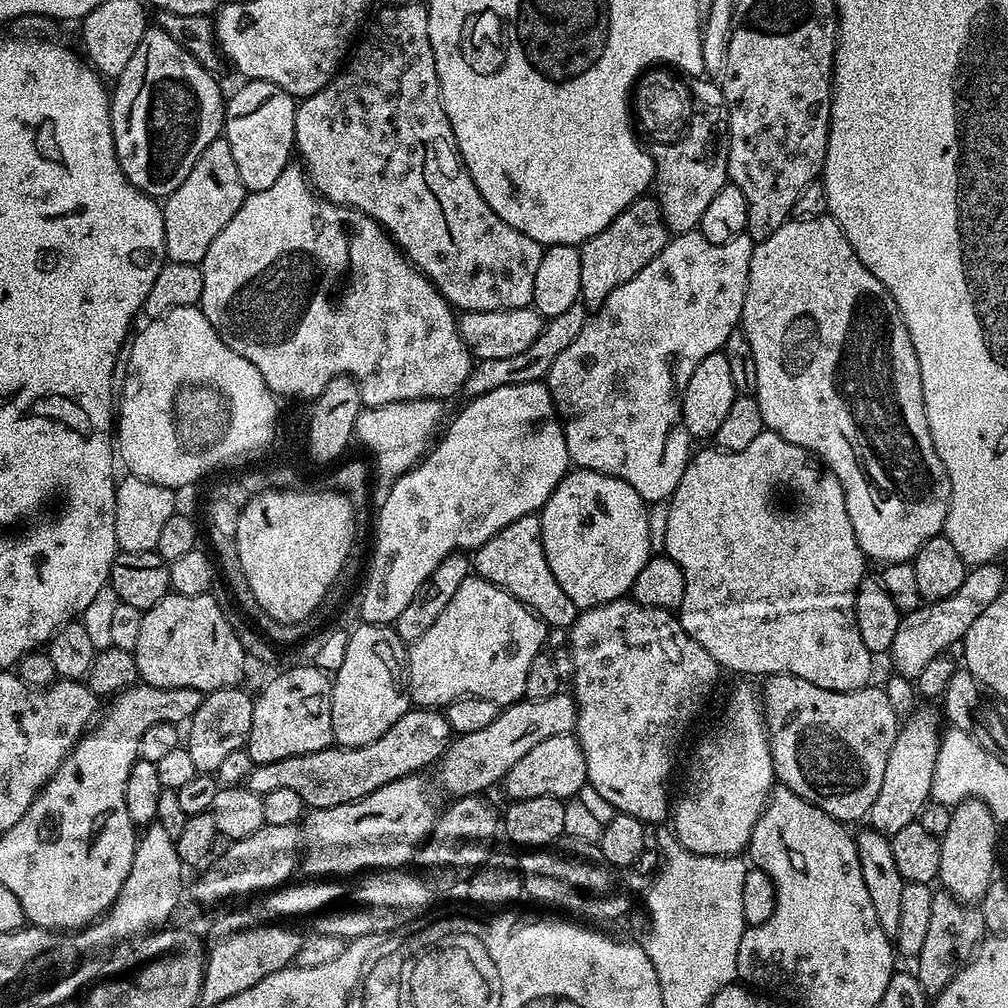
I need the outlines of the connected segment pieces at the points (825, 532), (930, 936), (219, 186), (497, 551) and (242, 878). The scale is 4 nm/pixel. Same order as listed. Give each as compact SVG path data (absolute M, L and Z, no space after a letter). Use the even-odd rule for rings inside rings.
M763 431L737 452L725 452L715 446L704 448L693 455L682 474L682 482L674 490L667 501L668 517L666 518L666 542L663 551L682 570L686 578L686 594L678 609L678 619L682 630L714 658L725 673L737 672L740 678L760 676L767 678L777 674L791 674L798 678L806 678L806 682L814 682L814 686L822 686L822 690L835 692L853 692L859 688L867 688L873 683L872 660L874 654L866 650L866 642L862 642L862 634L858 634L856 621L856 595L858 586L866 575L866 557L858 546L858 538L854 534L854 526L850 526L850 514L846 514L846 498L838 478L811 452L802 446L794 446L794 442L786 442L778 434Z
M943 890L937 891L930 906L930 930L926 930L926 942L922 942L922 950L915 961L916 968L914 967L914 974L924 991L939 994L972 959L985 936L986 929L980 910L949 896Z
M218 138L202 150L198 162L186 174L182 186L163 201L164 233L166 234L165 257L173 264L203 265L210 242L222 234L226 222L238 214L245 198L242 178L238 178L238 165L227 140Z
M539 515L523 516L510 522L510 526L498 530L494 538L490 538L481 548L475 549L474 572L483 580L498 585L514 598L527 604L553 629L567 630L576 620L578 615L576 604L570 602L570 598L566 598L566 590L562 590L554 574L550 574L550 562L546 562L546 550L542 546Z
M263 824L250 838L233 840L230 850L214 860L213 868L205 867L192 884L192 896L200 904L220 904L255 892L267 894L291 881L302 860L302 832L295 824L270 826Z

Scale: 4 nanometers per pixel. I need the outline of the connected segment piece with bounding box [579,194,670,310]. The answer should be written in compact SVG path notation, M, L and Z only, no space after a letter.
M645 194L626 206L606 230L594 234L594 238L585 240L579 245L582 258L582 286L580 300L585 309L595 310L622 286L622 282L630 282L646 262L650 262L668 244L670 233L662 218L660 203L651 195Z

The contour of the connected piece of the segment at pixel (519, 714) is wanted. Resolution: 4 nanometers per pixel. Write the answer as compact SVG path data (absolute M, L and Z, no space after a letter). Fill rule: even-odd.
M561 690L554 694L554 698L542 698L541 700L518 700L509 704L482 730L474 730L470 734L459 734L449 743L444 753L441 754L438 767L435 769L440 784L449 792L449 797L478 796L487 793L487 788L492 788L501 783L510 766L520 761L529 750L534 750L538 742L546 742L546 738L569 735L576 727L576 701L567 691Z

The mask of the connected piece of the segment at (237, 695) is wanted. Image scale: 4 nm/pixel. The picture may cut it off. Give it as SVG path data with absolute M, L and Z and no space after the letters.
M243 687L223 688L207 693L201 699L198 710L186 724L186 747L197 773L215 774L218 765L233 750L245 747L250 734L250 722L254 722L253 697L243 692Z

